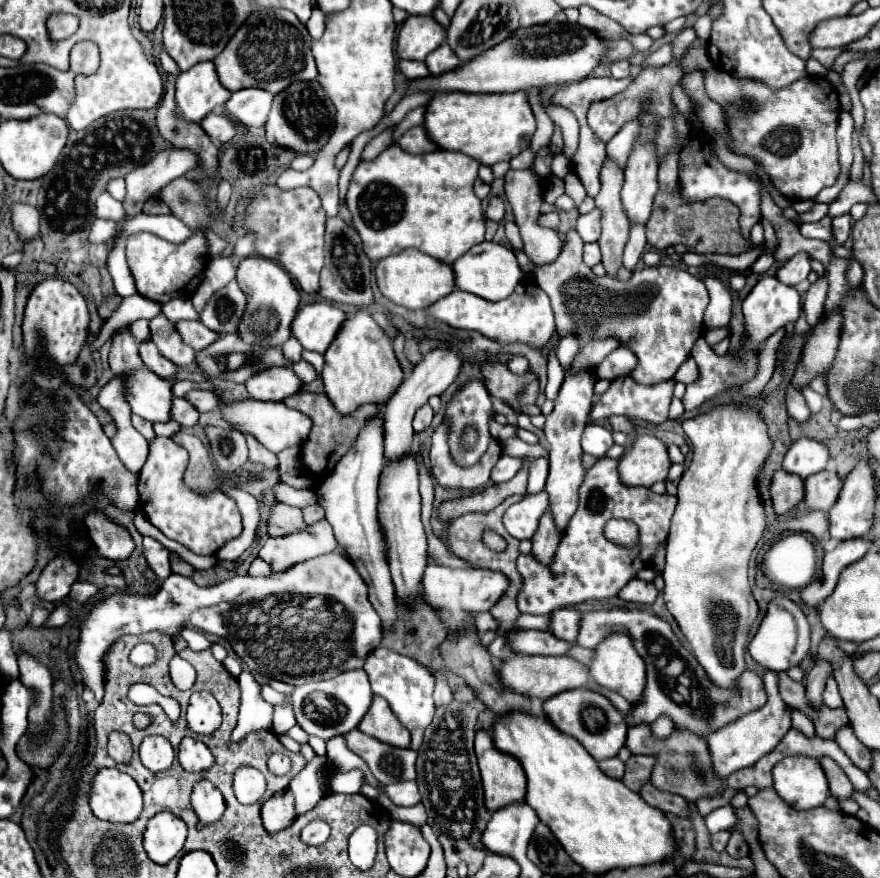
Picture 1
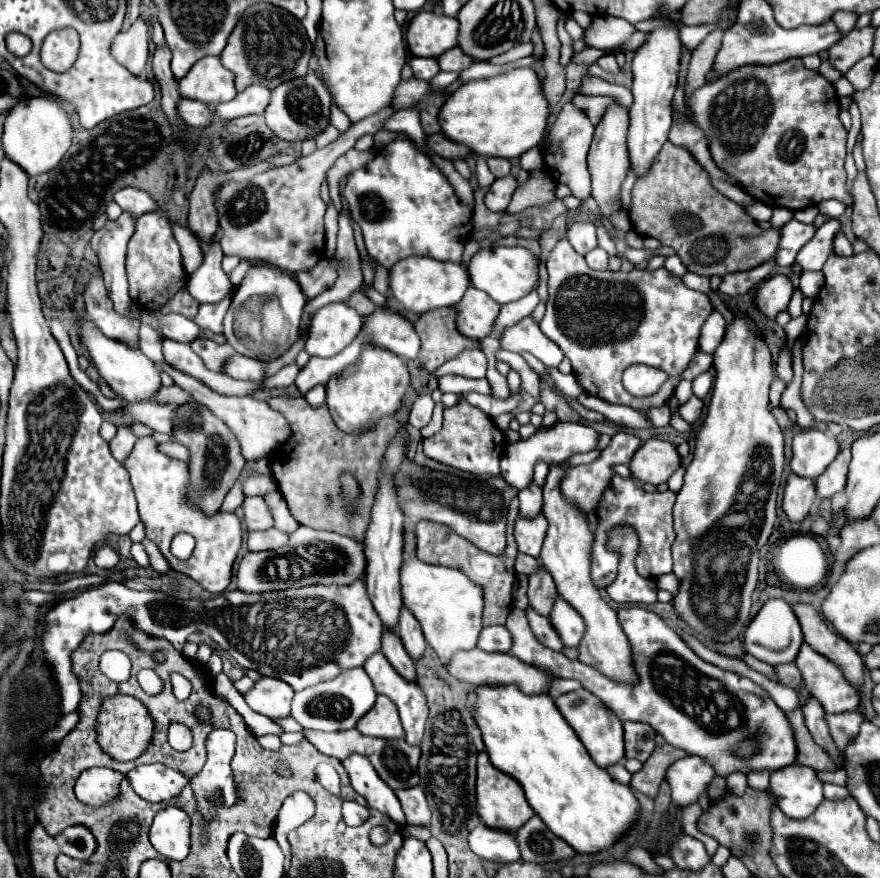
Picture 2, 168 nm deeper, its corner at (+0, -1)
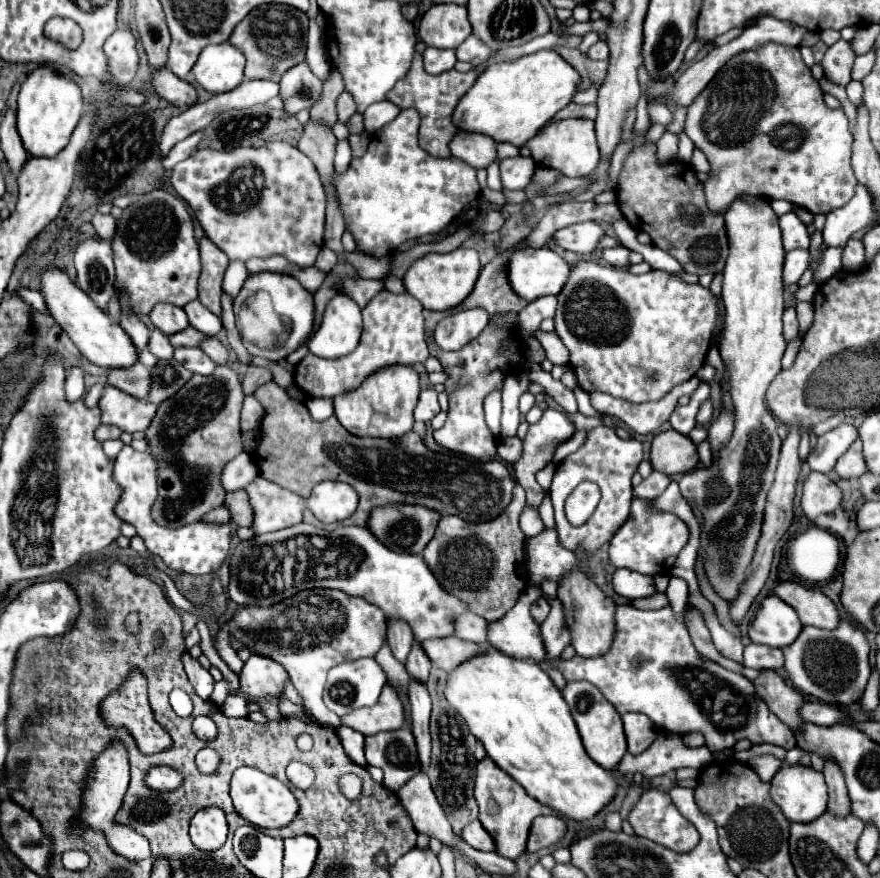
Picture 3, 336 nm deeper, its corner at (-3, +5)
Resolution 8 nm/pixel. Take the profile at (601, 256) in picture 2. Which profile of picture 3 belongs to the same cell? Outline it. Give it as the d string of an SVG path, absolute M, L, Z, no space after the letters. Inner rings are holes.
M615 246L615 248L605 248L603 250L603 260L611 266L623 268L629 266L629 250L625 246Z

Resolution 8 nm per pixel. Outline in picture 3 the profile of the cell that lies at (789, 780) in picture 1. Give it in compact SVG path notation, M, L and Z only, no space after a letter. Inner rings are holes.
M783 764L781 770L771 780L771 798L783 810L789 822L811 822L827 808L827 784L821 772L813 766L803 764Z

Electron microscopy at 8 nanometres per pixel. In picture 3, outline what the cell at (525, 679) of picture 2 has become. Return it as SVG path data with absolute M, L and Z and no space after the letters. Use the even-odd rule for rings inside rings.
M455 636L437 638L437 640L423 640L421 646L429 654L431 662L445 672L453 672L463 662L467 662L483 652L483 648L479 644L469 642L469 640L461 640Z

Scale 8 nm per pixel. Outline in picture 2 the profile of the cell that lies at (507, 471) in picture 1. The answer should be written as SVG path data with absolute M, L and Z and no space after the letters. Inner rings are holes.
M556 422L554 426L550 426L548 430L538 428L528 440L518 440L514 444L508 444L502 460L500 460L500 468L502 468L502 478L518 488L524 490L532 484L532 474L534 474L534 464L536 462L564 462L566 458L570 458L576 452L588 452L596 448L596 440L598 440L598 432L590 426L584 426L580 422Z

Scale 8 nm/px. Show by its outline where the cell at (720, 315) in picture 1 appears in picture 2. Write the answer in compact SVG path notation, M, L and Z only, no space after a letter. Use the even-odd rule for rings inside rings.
M714 310L708 316L708 320L706 320L704 328L702 328L702 334L700 334L700 350L712 354L718 348L718 344L722 342L724 332L726 332L726 320L724 320L724 316L718 310Z

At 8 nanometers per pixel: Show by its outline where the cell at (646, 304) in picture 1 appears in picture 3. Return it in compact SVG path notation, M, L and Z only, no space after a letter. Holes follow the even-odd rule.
M593 260L571 264L569 278L557 296L555 332L571 354L571 366L585 392L597 390L615 398L639 402L661 400L673 386L693 378L703 366L719 320L719 300L701 284L687 284L663 270L635 276L627 268L603 266Z

